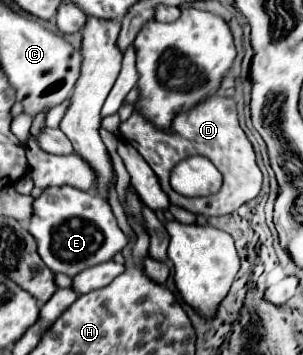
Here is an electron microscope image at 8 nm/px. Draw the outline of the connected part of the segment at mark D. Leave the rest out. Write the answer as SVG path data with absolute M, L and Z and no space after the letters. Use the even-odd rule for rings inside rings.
M213 95L207 101L203 101L199 107L179 113L177 119L173 121L173 133L163 133L163 131L151 129L151 125L139 113L133 113L125 123L121 123L119 131L121 131L123 141L131 143L139 151L139 155L147 161L147 165L153 169L153 173L157 175L159 185L167 193L169 201L195 215L215 217L215 215L233 213L247 201L255 199L261 191L263 175L257 165L253 145L239 125L235 101L231 97ZM189 155L207 155L213 161L213 165L223 173L223 187L219 193L215 193L211 197L191 199L191 197L183 197L171 189L171 185L169 185L171 169Z

